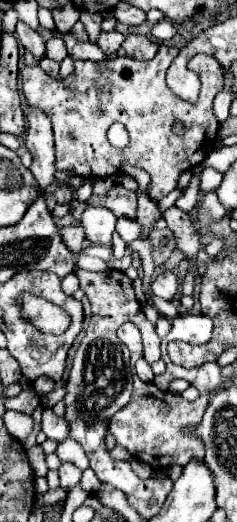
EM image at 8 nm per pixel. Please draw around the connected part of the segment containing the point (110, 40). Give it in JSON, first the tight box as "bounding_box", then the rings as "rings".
{"bounding_box":[96,30,124,56],"rings":[[[112,30],[112,32],[102,32],[102,34],[98,36],[98,42],[96,42],[96,44],[98,44],[98,48],[100,48],[106,56],[112,56],[112,54],[118,52],[118,48],[122,46],[122,42],[124,42],[124,34]]]}

